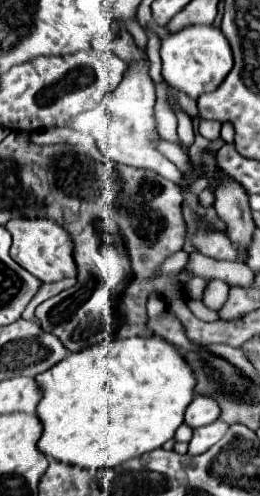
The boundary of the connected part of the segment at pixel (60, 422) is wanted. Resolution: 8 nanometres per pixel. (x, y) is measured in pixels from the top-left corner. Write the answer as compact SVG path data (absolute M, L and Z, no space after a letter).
M156 335L148 339L132 337L124 341L102 341L94 347L86 347L86 351L70 353L34 379L42 387L42 399L36 409L36 415L44 425L38 441L40 453L46 455L49 463L51 460L60 461L82 469L116 467L118 463L126 463L126 459L162 447L182 425L184 409L192 401L196 385L196 379L182 355L168 341Z

